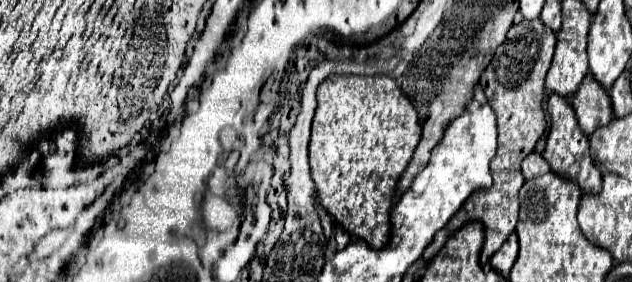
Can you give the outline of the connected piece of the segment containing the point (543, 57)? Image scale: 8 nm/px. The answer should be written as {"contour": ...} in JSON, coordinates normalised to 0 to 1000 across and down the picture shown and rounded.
{"contour":[[[854,67],[823,74],[810,89],[801,145],[785,174],[778,223],[759,273],[759,301],[772,344],[775,379],[785,401],[788,436],[788,543],[782,550],[775,599],[782,649],[772,670],[750,677],[731,741],[715,770],[709,812],[725,812],[741,784],[763,784],[769,855],[763,876],[763,940],[778,911],[782,890],[794,876],[804,833],[813,819],[820,784],[820,677],[829,656],[829,628],[823,606],[826,564],[842,543],[848,500],[858,486],[864,457],[861,408],[861,273],[870,245],[873,195],[880,160],[880,117],[870,110]]]}

